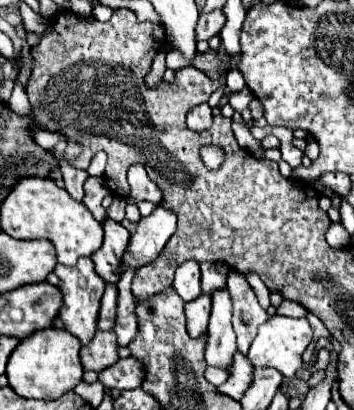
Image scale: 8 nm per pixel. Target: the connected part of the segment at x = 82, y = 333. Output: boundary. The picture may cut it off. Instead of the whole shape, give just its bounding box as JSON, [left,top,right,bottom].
[54,257,106,345]

